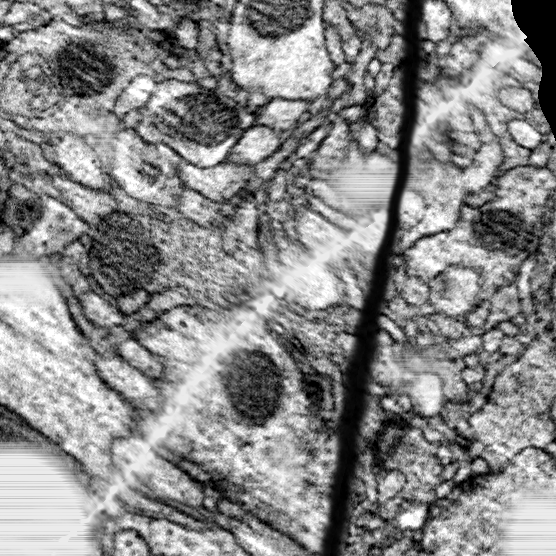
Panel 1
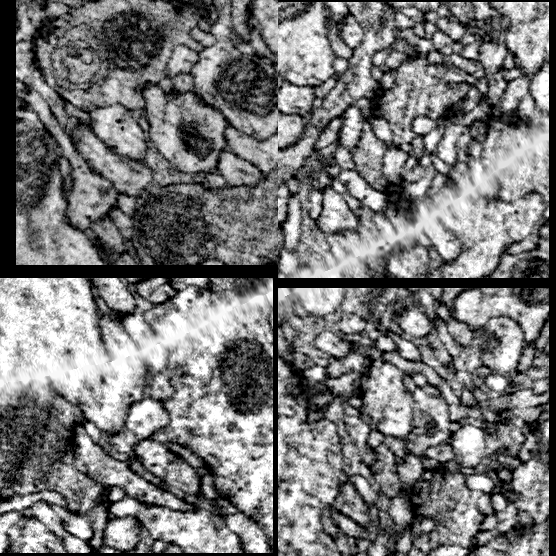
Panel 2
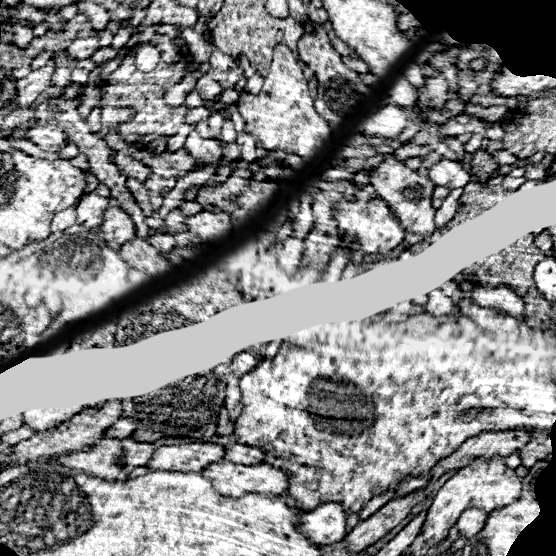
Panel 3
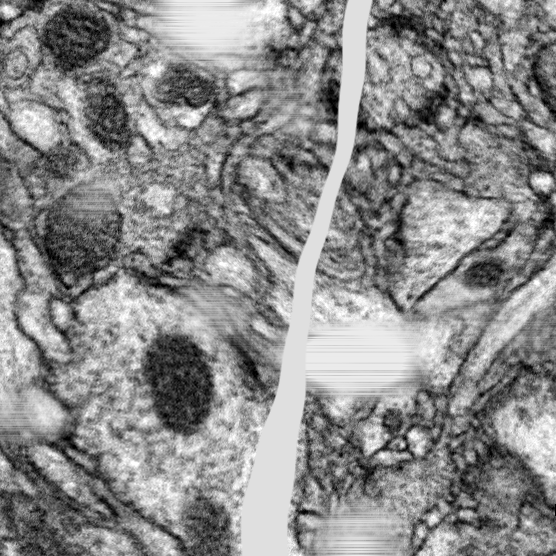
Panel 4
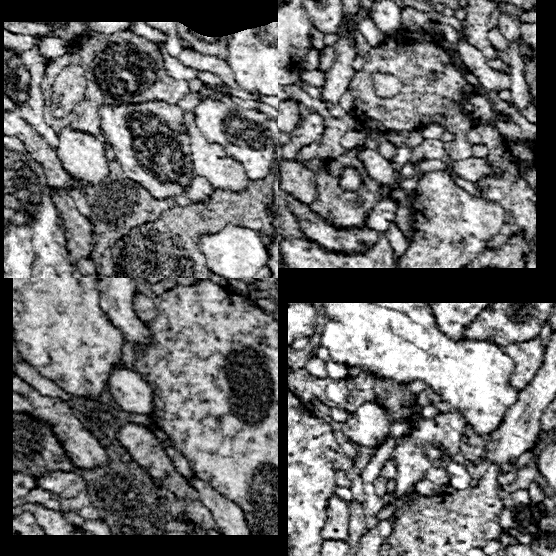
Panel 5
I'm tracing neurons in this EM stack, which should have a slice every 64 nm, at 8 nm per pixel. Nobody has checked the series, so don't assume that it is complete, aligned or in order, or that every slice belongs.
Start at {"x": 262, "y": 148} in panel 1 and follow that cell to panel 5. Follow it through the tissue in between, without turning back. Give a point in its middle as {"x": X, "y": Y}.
{"x": 286, "y": 117}

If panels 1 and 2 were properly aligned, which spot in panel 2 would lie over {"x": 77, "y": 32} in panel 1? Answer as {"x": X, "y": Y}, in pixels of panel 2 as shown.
{"x": 124, "y": 7}

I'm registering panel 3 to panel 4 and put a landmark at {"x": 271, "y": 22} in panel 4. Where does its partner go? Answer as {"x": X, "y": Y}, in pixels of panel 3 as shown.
{"x": 48, "y": 176}

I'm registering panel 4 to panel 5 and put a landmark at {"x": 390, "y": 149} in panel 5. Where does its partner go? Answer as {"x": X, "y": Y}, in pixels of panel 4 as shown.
{"x": 377, "y": 151}

